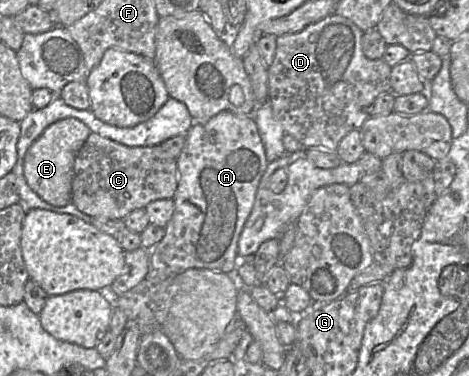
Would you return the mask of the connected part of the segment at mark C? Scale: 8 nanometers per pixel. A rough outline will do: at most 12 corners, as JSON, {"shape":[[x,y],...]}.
{"shape":[[91,132],[71,202],[123,220],[172,199],[177,159]]}

